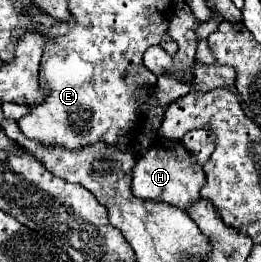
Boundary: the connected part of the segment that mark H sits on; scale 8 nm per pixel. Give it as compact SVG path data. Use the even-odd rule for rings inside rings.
M156 138L152 148L136 162L132 170L132 194L140 200L166 202L180 210L188 210L200 198L200 188L204 186L204 180L206 176L202 168L178 140Z

